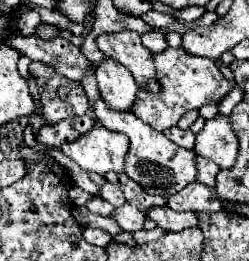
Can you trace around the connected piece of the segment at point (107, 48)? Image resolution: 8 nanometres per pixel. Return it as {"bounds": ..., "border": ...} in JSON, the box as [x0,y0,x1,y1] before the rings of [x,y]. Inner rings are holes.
{"bounds":[96,30,156,92],"border":[[[122,30],[114,34],[100,34],[96,38],[96,46],[100,48],[104,56],[114,58],[120,64],[124,64],[132,72],[140,88],[148,88],[156,92],[156,80],[154,80],[156,70],[154,70],[150,52],[140,42],[138,32]]]}

